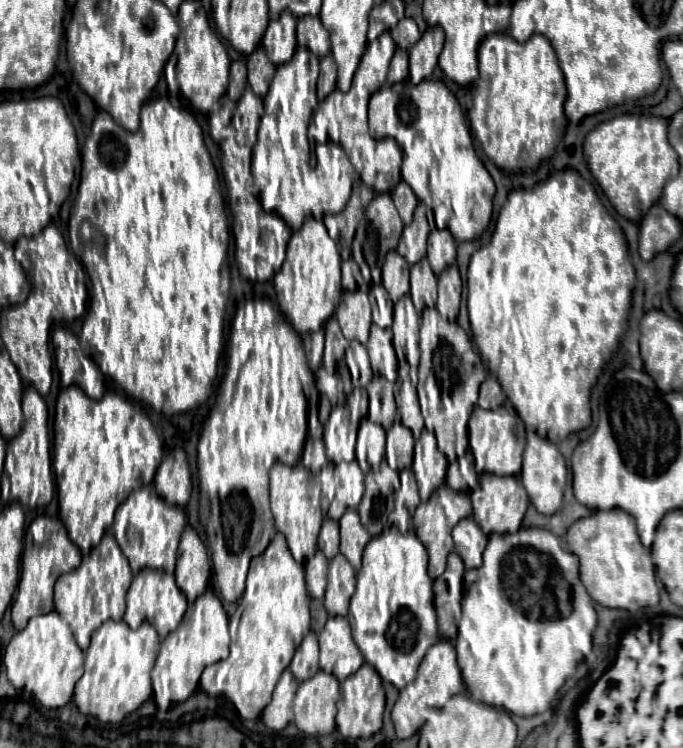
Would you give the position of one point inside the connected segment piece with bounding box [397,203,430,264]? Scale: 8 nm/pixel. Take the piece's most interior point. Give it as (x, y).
(414, 236)

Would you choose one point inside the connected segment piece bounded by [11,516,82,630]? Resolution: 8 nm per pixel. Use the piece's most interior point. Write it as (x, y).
(52, 553)

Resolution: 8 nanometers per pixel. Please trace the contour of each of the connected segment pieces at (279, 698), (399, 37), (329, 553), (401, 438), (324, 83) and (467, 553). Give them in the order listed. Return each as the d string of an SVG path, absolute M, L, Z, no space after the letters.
M287 668L273 692L273 700L269 702L269 706L263 710L263 722L269 730L283 730L291 720L293 720L293 696L297 692L299 682L293 678L291 670Z
M403 18L403 20L399 20L399 24L397 24L395 28L391 28L389 32L393 34L395 44L397 44L399 48L405 48L405 50L411 48L411 46L421 38L419 28L417 28L417 24L415 24L413 18Z
M325 518L321 534L319 534L319 550L325 554L327 560L331 560L339 552L339 526L335 520Z
M399 420L386 432L385 460L393 470L411 468L413 462L413 434Z
M327 54L325 58L321 58L321 74L319 74L319 82L317 82L317 98L319 102L325 100L325 96L335 90L335 76L337 76L337 68L335 68L335 60L331 54Z
M465 518L453 528L453 540L455 540L455 552L461 556L465 568L467 570L479 568L481 554L487 546L487 536L473 522L473 518Z

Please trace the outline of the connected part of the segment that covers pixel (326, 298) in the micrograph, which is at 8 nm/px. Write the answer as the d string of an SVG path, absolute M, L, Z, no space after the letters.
M309 216L301 230L291 236L285 261L273 284L280 310L299 334L321 330L323 322L333 316L341 296L341 256L323 222Z

